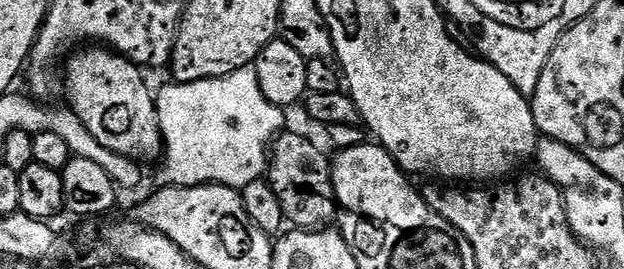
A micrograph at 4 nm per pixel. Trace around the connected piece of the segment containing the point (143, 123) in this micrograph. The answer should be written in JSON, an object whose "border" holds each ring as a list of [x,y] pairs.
{"border":[[[87,46],[79,51],[66,61],[66,64],[68,63],[66,103],[71,111],[77,114],[77,118],[81,118],[81,122],[85,122],[85,130],[89,130],[89,134],[93,134],[93,138],[97,138],[101,146],[109,146],[109,150],[117,154],[138,158],[143,162],[155,159],[158,161],[163,155],[163,135],[159,129],[155,96],[147,89],[147,80],[143,77],[144,69],[106,46]]]}

